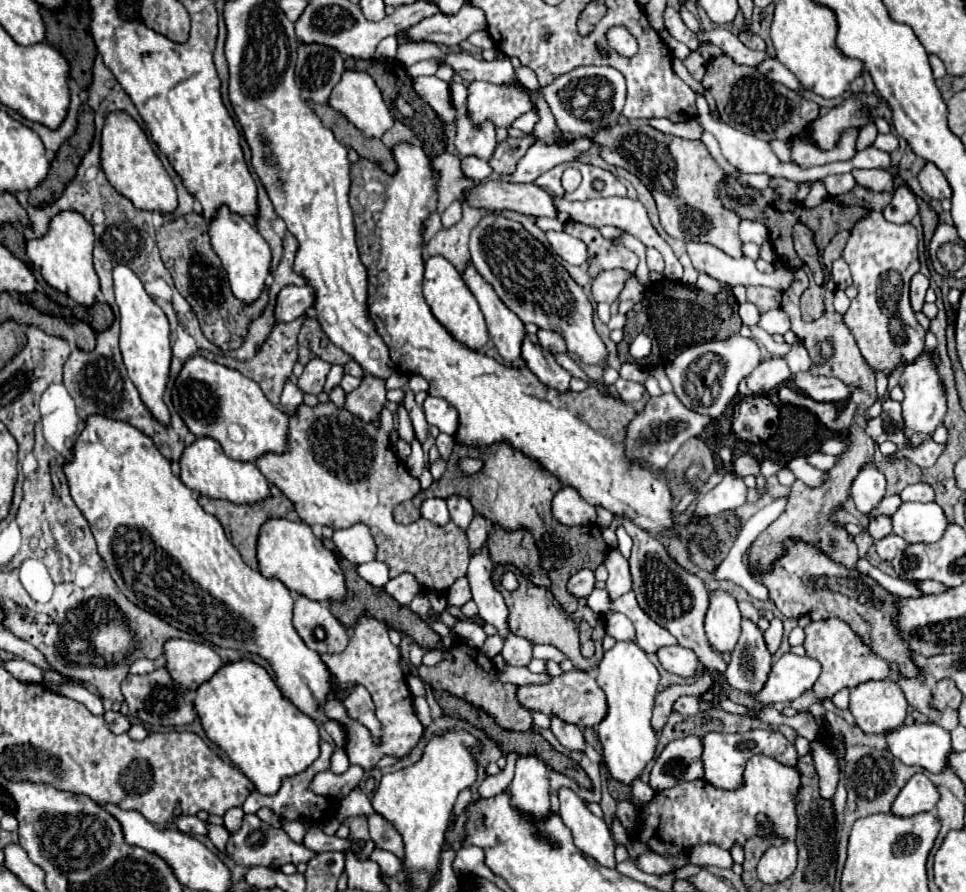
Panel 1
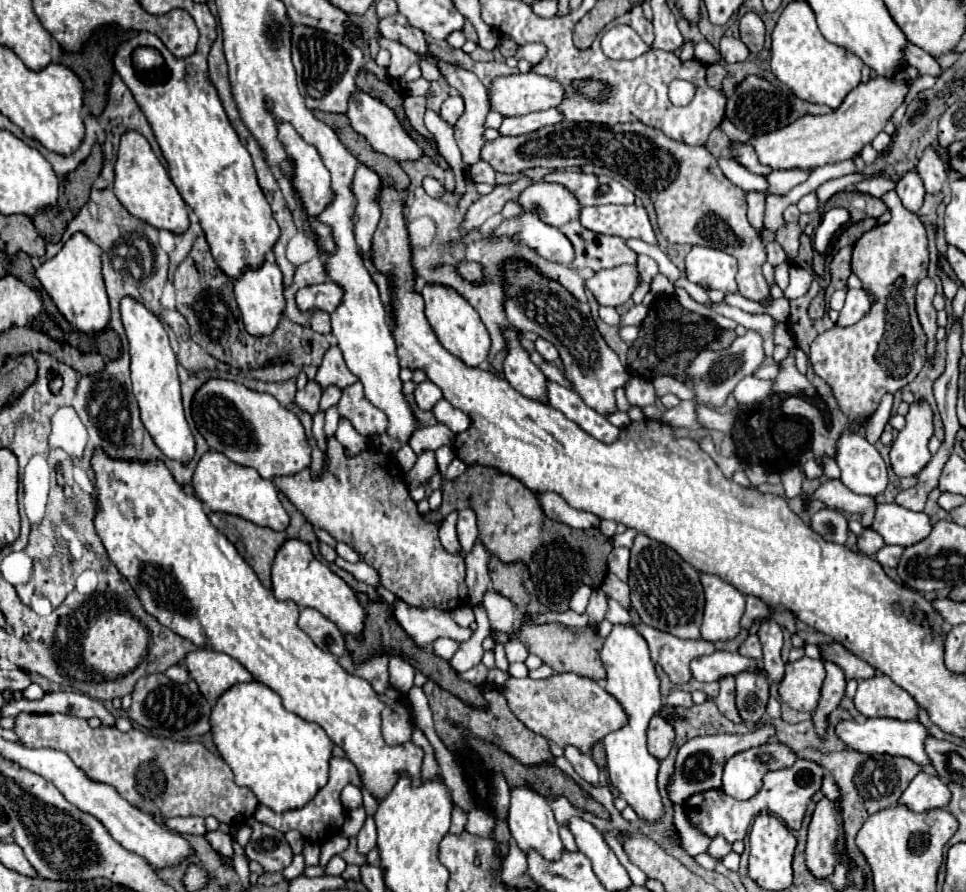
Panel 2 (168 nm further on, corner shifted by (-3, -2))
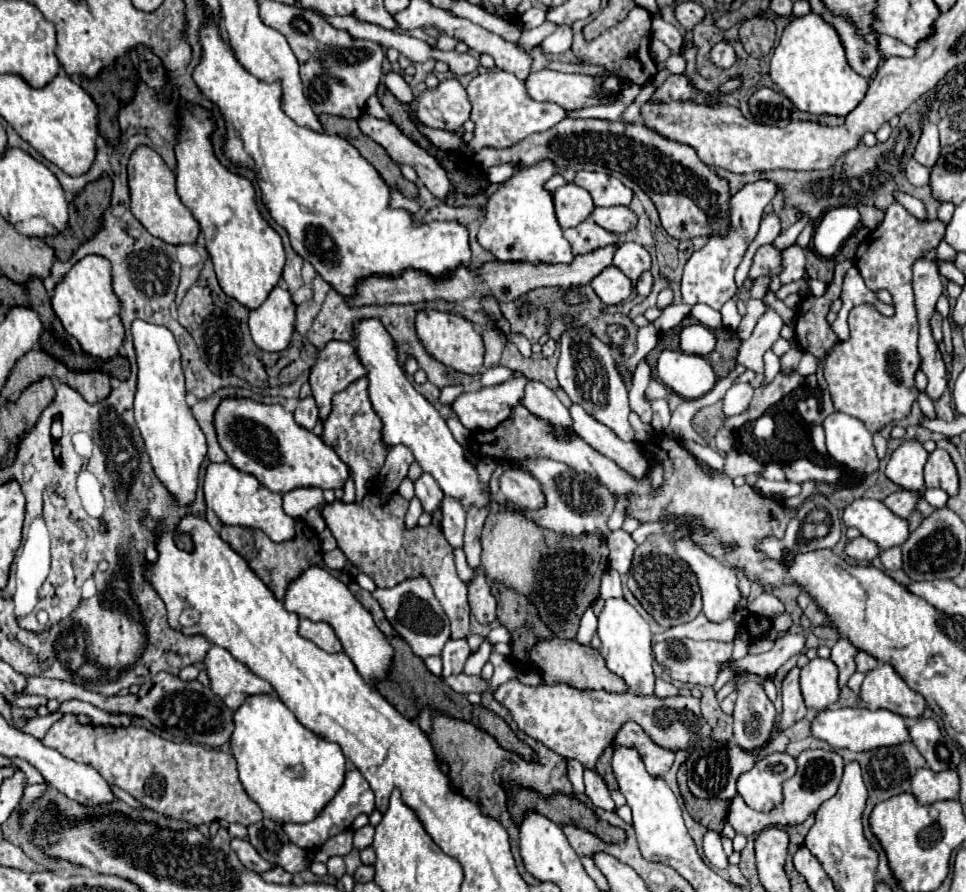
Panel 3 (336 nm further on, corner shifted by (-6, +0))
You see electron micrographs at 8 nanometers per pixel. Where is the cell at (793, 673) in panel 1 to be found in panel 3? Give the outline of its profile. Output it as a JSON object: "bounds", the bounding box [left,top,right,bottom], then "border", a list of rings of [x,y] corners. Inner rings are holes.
{"bounds":[801,658,841,712],"border":[[[815,658],[801,668],[801,692],[809,710],[819,712],[837,702],[841,694],[837,676],[837,666],[823,658]]]}

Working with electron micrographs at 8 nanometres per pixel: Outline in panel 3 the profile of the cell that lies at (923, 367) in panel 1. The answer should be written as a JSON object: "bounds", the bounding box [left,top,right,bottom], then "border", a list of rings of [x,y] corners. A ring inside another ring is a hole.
{"bounds":[885,440,929,492],"border":[[[905,440],[891,456],[885,476],[903,490],[919,492],[923,484],[923,464],[927,462],[929,452],[923,450],[923,444],[917,440]]]}

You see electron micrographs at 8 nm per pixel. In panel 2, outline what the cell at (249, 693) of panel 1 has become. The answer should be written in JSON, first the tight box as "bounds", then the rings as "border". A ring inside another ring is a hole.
{"bounds":[210,680,332,812],"border":[[[252,680],[228,688],[212,706],[210,726],[214,744],[220,756],[232,768],[236,784],[248,786],[256,794],[260,804],[276,812],[290,810],[292,806],[304,806],[304,802],[308,802],[308,798],[312,798],[312,794],[316,794],[316,790],[320,790],[320,786],[324,786],[324,782],[328,780],[328,760],[332,756],[332,740],[328,738],[328,734],[320,726],[306,722],[292,712],[286,712],[280,696],[262,682]]]}

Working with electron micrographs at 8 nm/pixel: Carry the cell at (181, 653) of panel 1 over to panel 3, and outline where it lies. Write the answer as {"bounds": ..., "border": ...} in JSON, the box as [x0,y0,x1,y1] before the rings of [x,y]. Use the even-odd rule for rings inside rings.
{"bounds":[205,646,273,710],"border":[[[211,646],[205,656],[205,670],[211,680],[211,690],[221,700],[237,710],[249,696],[273,694],[273,686],[255,676],[243,662],[233,658],[225,648]]]}

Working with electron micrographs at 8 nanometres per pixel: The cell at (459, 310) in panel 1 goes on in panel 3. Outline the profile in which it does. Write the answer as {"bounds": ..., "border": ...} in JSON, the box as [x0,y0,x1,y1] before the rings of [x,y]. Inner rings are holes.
{"bounds":[415,310,483,374],"border":[[[421,310],[415,318],[417,336],[427,350],[427,354],[441,362],[443,366],[461,372],[461,374],[477,374],[483,368],[483,338],[473,330],[473,324],[463,316],[437,312],[437,310]]]}

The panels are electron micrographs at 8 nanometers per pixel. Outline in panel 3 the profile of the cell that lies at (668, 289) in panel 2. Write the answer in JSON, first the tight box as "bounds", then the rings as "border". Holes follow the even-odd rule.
{"bounds":[635,272,653,296],"border":[[[643,272],[639,278],[637,278],[637,282],[635,282],[635,290],[637,290],[637,294],[639,296],[649,296],[649,292],[651,292],[651,288],[653,288],[653,276],[651,276],[651,272]]]}

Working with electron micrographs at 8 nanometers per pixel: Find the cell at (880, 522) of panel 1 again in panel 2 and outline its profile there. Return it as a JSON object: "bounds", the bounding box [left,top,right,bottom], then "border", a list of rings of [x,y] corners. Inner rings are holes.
{"bounds":[858,528,884,556],"border":[[[866,528],[864,534],[858,538],[858,548],[860,548],[860,552],[866,554],[866,556],[876,554],[876,550],[880,550],[882,546],[884,546],[884,540],[882,540],[880,534],[878,534],[876,530],[872,530],[872,528]]]}

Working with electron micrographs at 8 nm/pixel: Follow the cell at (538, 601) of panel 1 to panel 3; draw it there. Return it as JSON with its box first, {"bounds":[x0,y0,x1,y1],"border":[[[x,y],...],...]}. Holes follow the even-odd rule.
{"bounds":[531,638,629,692],"border":[[[551,638],[549,642],[539,642],[531,650],[533,664],[541,670],[545,684],[567,684],[577,690],[605,690],[605,692],[627,692],[629,686],[623,678],[613,674],[607,666],[603,656],[593,650],[591,646],[583,648],[575,640],[563,640],[563,638]]]}

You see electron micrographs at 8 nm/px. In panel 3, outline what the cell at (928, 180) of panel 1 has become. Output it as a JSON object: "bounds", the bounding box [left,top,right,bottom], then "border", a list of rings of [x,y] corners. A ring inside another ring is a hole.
{"bounds":[913,118,939,168],"border":[[[927,118],[923,120],[921,126],[921,138],[915,146],[913,158],[921,164],[925,164],[927,168],[931,168],[931,164],[935,164],[935,160],[939,158],[939,134],[937,134],[937,126],[933,122],[929,122]]]}

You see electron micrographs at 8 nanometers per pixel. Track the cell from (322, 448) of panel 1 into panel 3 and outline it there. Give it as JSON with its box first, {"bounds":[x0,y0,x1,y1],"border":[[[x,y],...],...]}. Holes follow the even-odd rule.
{"bounds":[323,490,469,638],"border":[[[371,490],[363,504],[345,504],[335,500],[333,504],[323,506],[323,518],[327,528],[333,532],[339,548],[347,556],[347,560],[357,566],[363,574],[367,574],[379,588],[393,588],[395,584],[403,582],[405,578],[417,576],[423,572],[441,602],[445,614],[453,624],[451,638],[465,638],[469,636],[469,602],[467,602],[467,586],[459,580],[453,562],[453,548],[445,540],[443,532],[437,526],[427,528],[413,528],[405,530],[403,518],[409,508],[409,502],[399,494],[391,496],[391,500],[381,506],[379,496]]]}

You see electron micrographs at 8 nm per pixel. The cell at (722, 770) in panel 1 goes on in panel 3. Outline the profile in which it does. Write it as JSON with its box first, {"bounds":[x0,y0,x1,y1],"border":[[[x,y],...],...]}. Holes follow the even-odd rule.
{"bounds":[737,752,797,812],"border":[[[785,752],[767,754],[751,768],[751,772],[745,772],[739,778],[737,790],[749,808],[757,812],[769,812],[783,802],[781,786],[795,772],[797,764],[793,756]]]}

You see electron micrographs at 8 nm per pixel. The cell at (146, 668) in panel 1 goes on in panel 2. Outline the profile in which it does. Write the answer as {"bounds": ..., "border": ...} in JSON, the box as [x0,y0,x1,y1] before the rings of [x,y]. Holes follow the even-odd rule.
{"bounds":[164,664,188,682],"border":[[[176,664],[176,666],[170,666],[166,672],[164,672],[168,678],[172,678],[174,682],[186,682],[188,680],[188,672],[182,664]]]}

